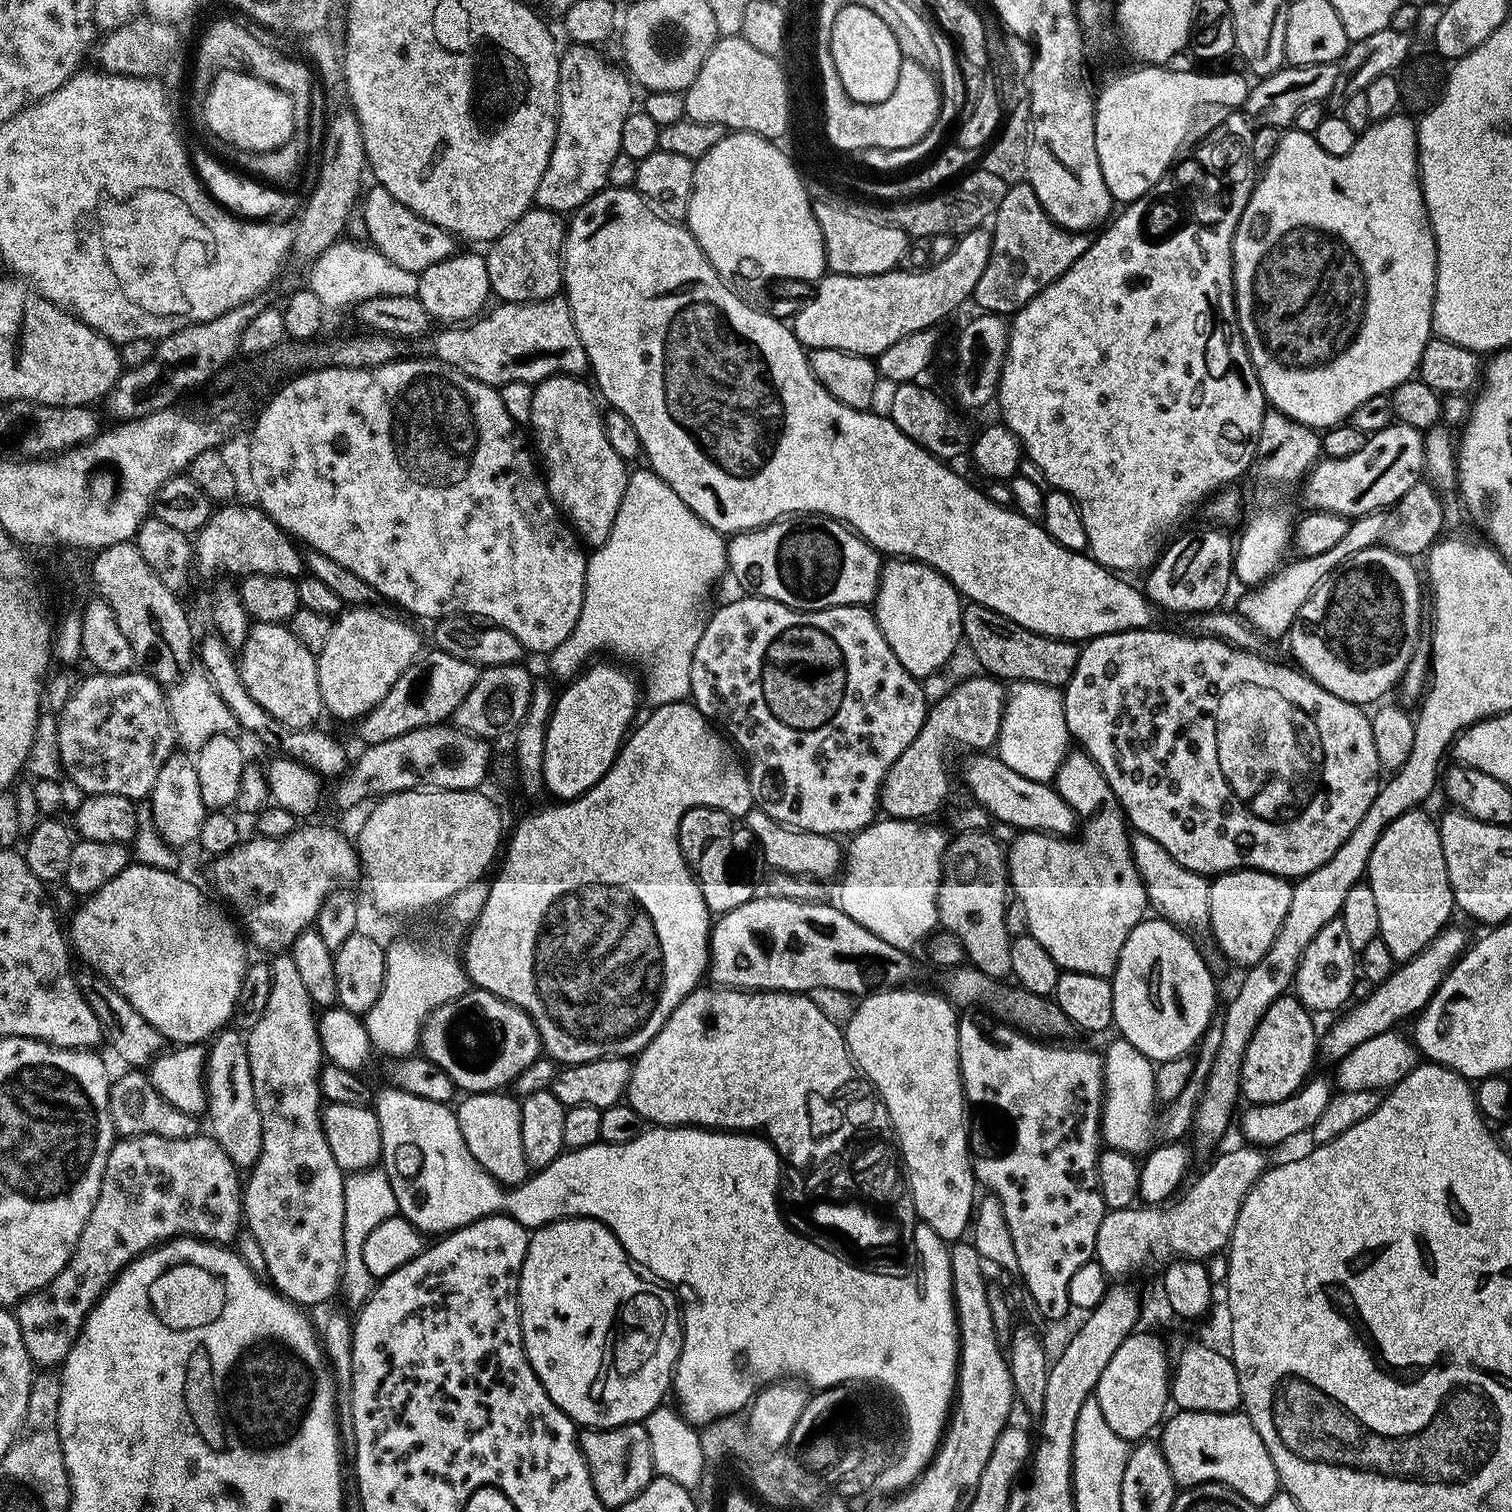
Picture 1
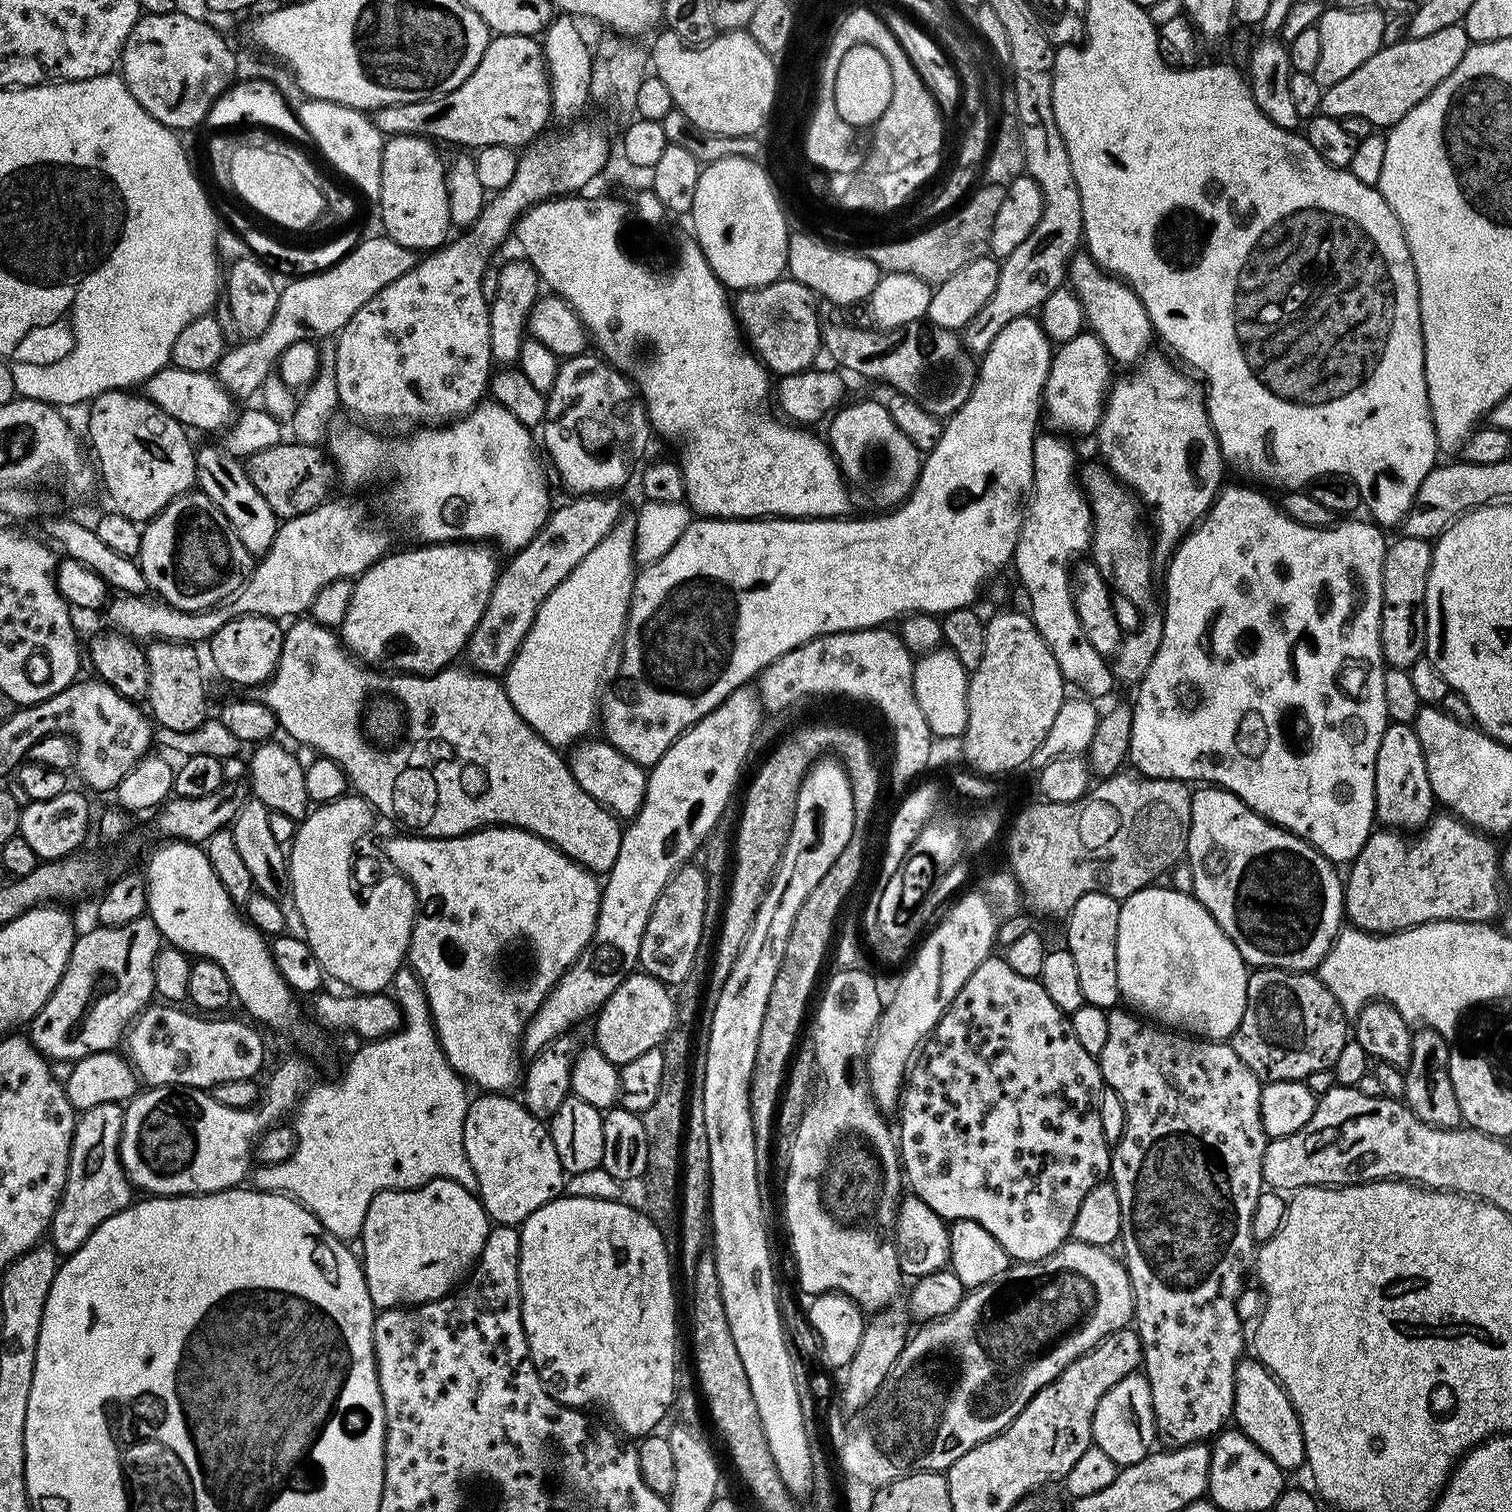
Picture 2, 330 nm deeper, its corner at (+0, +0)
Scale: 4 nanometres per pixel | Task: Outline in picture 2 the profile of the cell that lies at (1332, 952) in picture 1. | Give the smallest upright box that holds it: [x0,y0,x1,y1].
[1344,815,1502,934]

